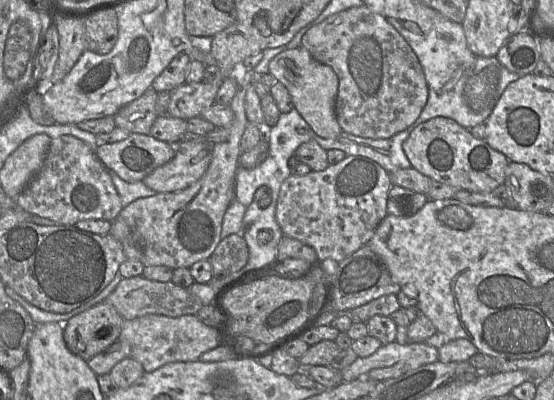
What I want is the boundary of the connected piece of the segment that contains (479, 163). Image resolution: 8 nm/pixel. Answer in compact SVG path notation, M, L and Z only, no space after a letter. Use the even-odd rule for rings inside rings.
M441 116L416 126L403 142L403 151L411 167L430 179L479 193L490 193L504 184L505 171L510 163L504 154L493 149L484 139L475 138L469 129Z

